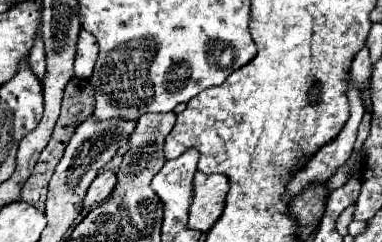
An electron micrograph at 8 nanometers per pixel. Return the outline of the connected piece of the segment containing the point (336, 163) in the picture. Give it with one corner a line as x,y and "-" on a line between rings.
349,81
349,103
351,103
351,117
345,123
343,131
329,143
323,147
323,151
319,151
307,165
305,171
301,171
291,183
289,183
289,191
291,197
297,197
309,183
319,181
319,179
329,179
337,167
341,167
353,153
353,145
357,139
357,127
365,115
363,105
359,103
359,95
353,87
353,81

